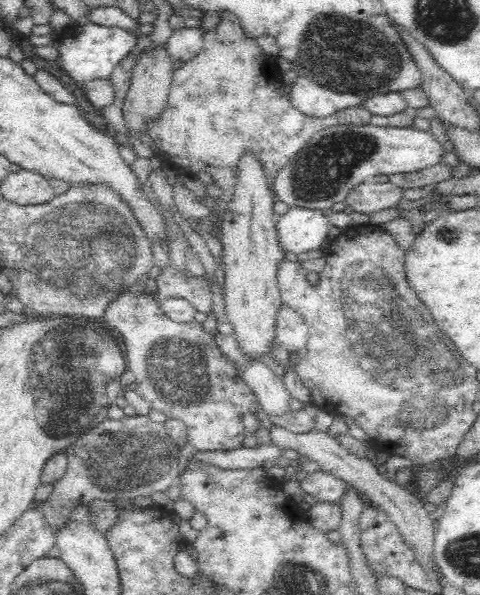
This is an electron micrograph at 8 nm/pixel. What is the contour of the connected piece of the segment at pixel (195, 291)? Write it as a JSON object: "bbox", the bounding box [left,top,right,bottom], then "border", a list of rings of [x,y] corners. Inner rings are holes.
{"bbox":[156,263,212,313],"border":[[[168,263],[161,269],[156,281],[159,300],[181,298],[188,301],[196,312],[212,313],[210,285],[204,275],[194,275],[188,268],[176,269]]]}

